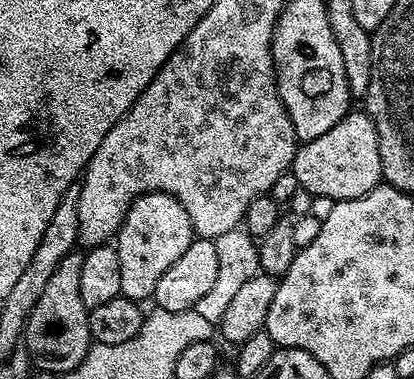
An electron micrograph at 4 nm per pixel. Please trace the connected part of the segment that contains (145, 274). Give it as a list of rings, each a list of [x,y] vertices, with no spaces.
[[[143,194],[129,208],[125,220],[119,225],[119,232],[113,239],[113,245],[117,252],[117,260],[121,263],[121,295],[131,298],[134,302],[142,303],[143,298],[150,299],[154,295],[157,283],[177,259],[189,248],[189,244],[195,241],[197,235],[193,224],[189,220],[189,212],[172,194]]]

